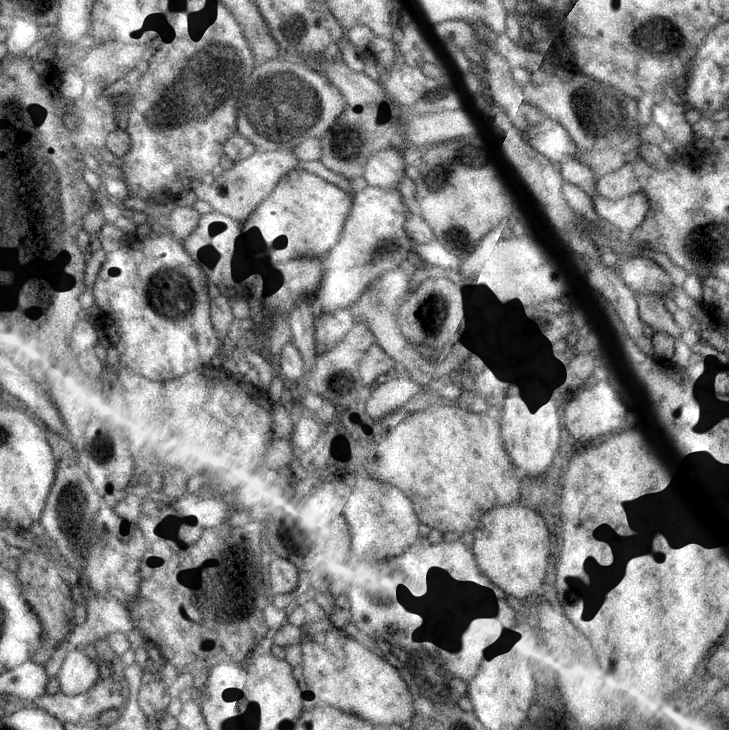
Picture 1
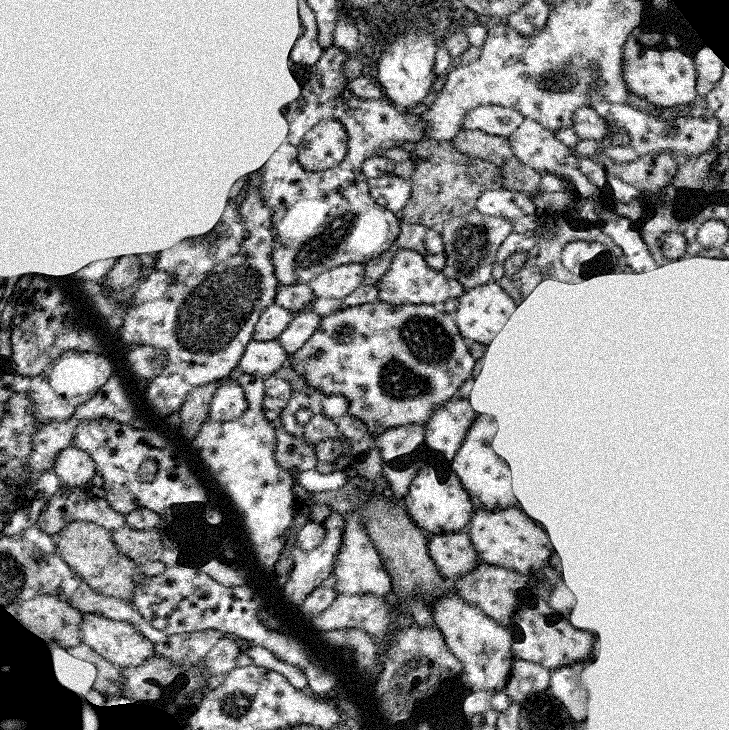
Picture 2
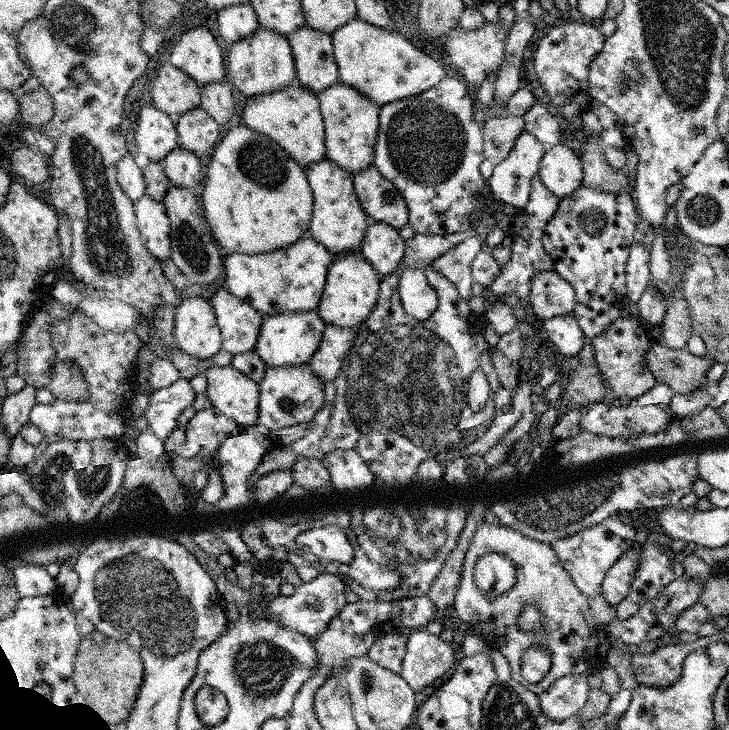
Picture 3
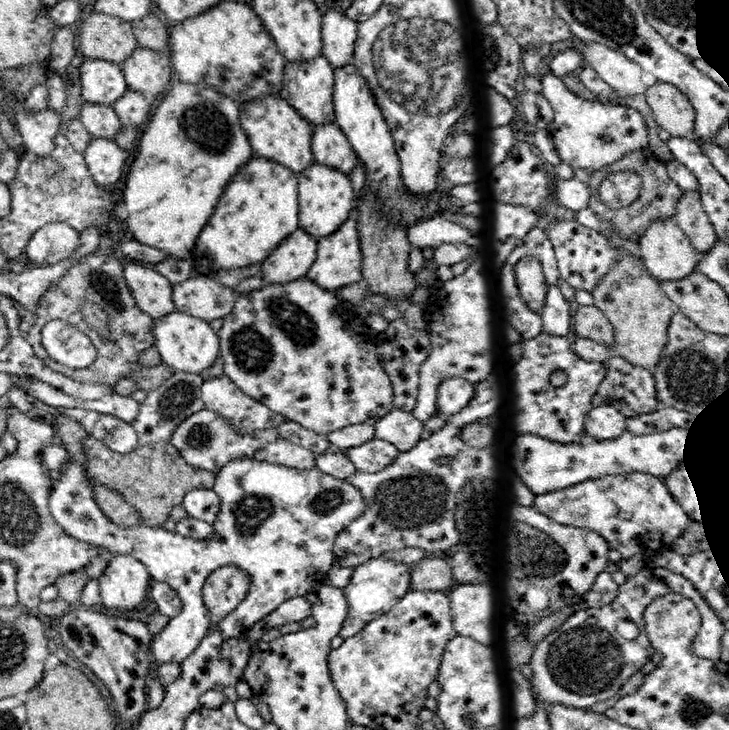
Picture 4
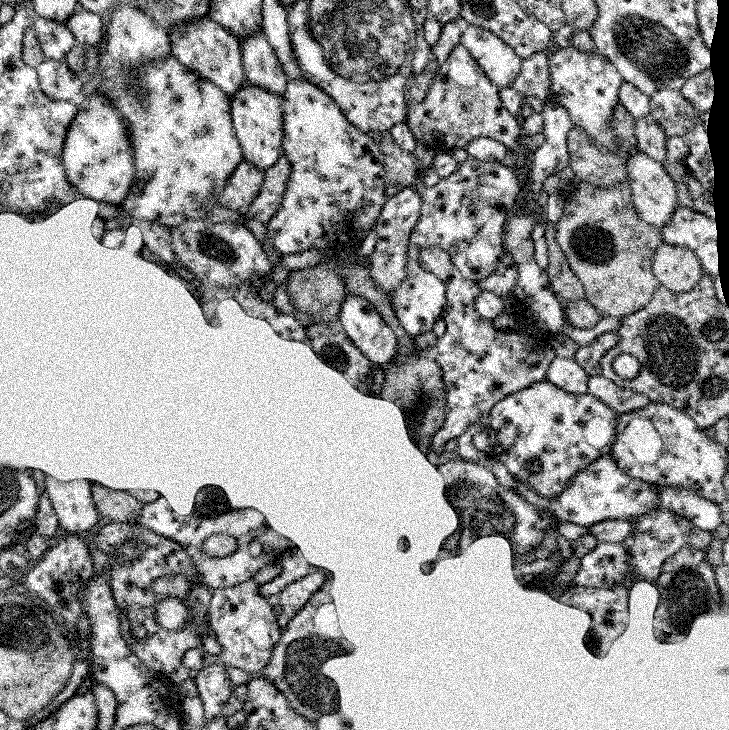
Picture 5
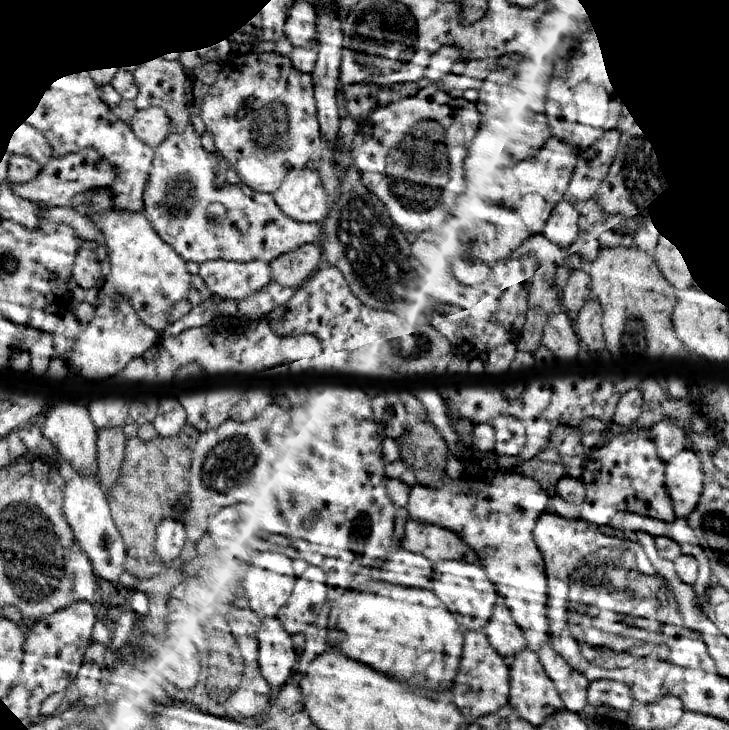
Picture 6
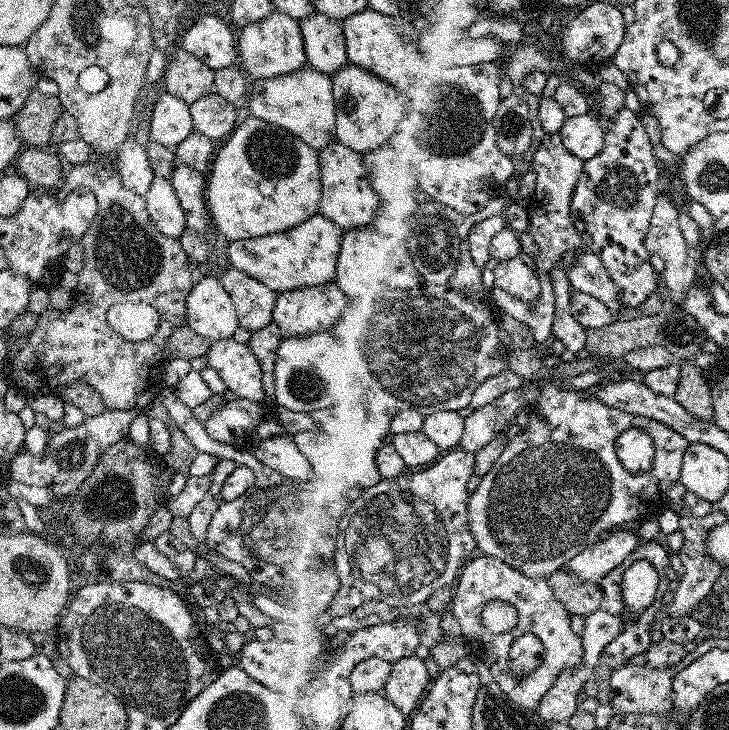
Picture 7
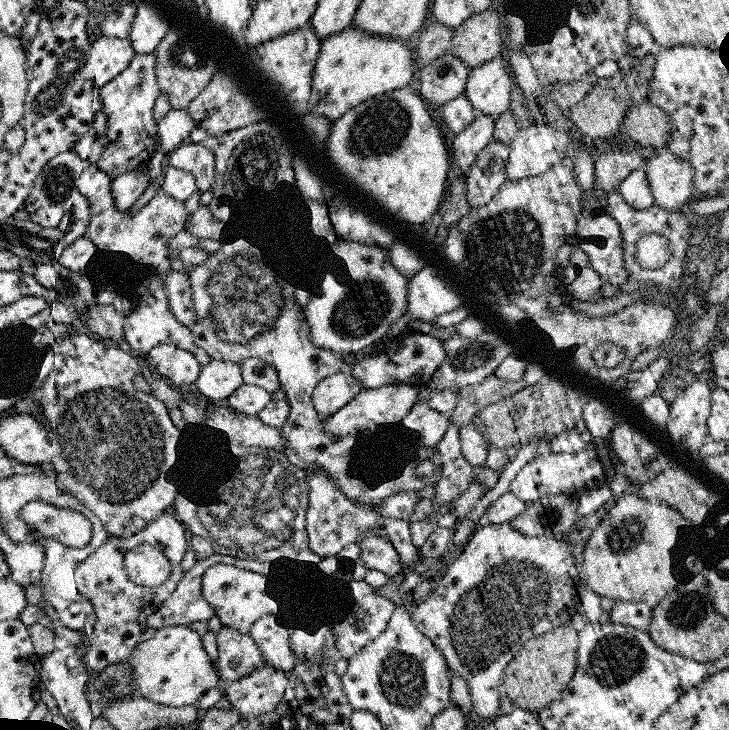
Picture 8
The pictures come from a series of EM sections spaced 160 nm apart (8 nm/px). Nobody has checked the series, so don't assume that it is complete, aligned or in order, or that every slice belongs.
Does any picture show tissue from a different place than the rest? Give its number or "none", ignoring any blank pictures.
1

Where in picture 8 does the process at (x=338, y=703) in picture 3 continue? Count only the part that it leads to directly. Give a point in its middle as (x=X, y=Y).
(x=239, y=597)

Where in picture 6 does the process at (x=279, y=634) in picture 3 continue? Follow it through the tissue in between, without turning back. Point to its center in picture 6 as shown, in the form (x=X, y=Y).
(x=45, y=258)

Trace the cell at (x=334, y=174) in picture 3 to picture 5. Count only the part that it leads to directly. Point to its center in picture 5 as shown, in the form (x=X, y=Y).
(x=205, y=46)

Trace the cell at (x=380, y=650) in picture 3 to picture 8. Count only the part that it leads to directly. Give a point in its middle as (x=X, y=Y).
(x=268, y=633)

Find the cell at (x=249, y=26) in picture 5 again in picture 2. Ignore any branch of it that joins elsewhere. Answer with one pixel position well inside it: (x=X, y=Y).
(x=498, y=594)

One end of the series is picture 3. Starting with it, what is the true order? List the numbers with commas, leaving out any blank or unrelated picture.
3, 7, 8, 2, 4, 6, 5

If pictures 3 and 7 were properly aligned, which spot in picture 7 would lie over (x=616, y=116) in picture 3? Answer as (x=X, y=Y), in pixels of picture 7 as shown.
(x=635, y=92)

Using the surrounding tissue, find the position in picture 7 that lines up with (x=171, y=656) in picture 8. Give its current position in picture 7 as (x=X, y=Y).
(x=461, y=705)

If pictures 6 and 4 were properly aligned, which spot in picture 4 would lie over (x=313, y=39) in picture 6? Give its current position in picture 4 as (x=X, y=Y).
(x=532, y=711)

